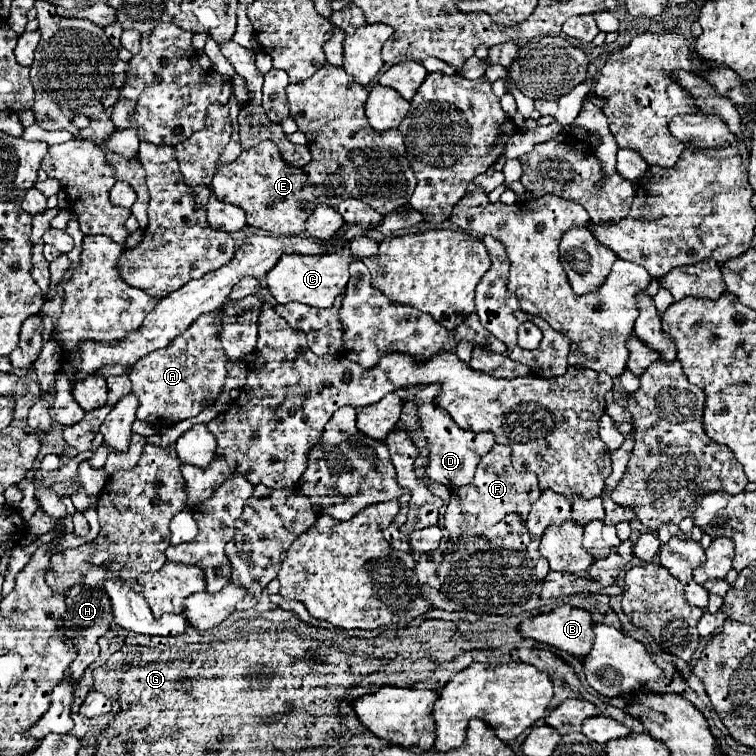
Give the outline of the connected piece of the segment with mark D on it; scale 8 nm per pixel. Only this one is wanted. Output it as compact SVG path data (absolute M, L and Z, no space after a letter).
M423 388L415 396L409 396L409 402L417 402L417 414L419 414L419 430L423 432L427 440L429 450L429 464L425 466L425 476L433 482L441 482L445 486L465 486L469 480L473 480L473 472L479 464L479 460L491 450L495 444L495 438L491 432L471 432L459 428L447 412L441 412L439 408L433 408L433 396L437 394L437 388Z

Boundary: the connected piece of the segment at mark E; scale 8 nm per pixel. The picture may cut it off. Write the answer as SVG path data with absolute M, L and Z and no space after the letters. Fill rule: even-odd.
M325 64L321 66L309 80L289 84L287 86L287 98L291 106L291 118L297 122L299 130L309 138L311 146L311 162L303 168L287 166L285 160L281 160L277 145L271 140L264 140L257 146L243 150L241 156L217 168L211 188L219 200L231 202L245 210L247 224L255 228L263 228L269 232L275 232L277 236L289 236L299 234L305 230L305 220L313 214L313 208L317 204L329 204L337 206L345 198L361 198L367 206L375 208L379 214L391 214L397 212L401 206L409 202L409 196L415 190L415 176L409 168L409 162L405 158L405 144L401 140L399 130L385 130L377 132L369 126L363 106L369 96L369 90L361 84L357 84L349 74L345 74L343 68Z

